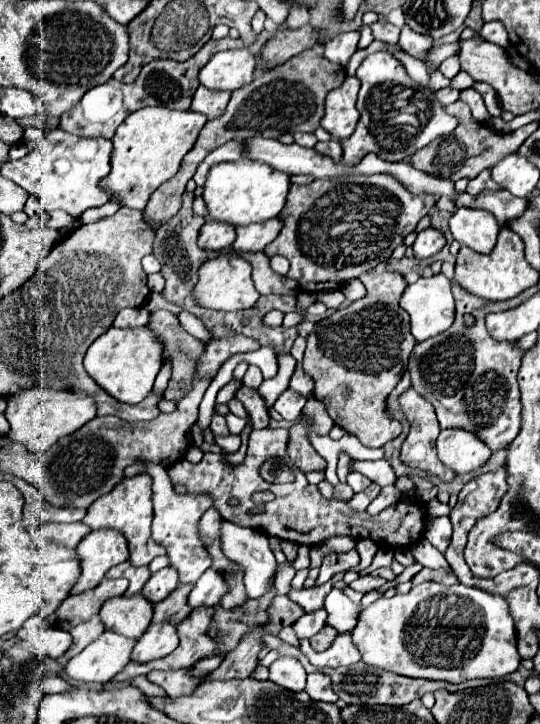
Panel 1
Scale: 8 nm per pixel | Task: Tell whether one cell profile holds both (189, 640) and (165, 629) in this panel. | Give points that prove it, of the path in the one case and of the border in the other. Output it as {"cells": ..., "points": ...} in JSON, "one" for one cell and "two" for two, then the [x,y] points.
{"cells":"two","points":[[130,662],[148,663],[149,661],[162,659],[175,651],[179,647],[180,642],[176,626]]}

